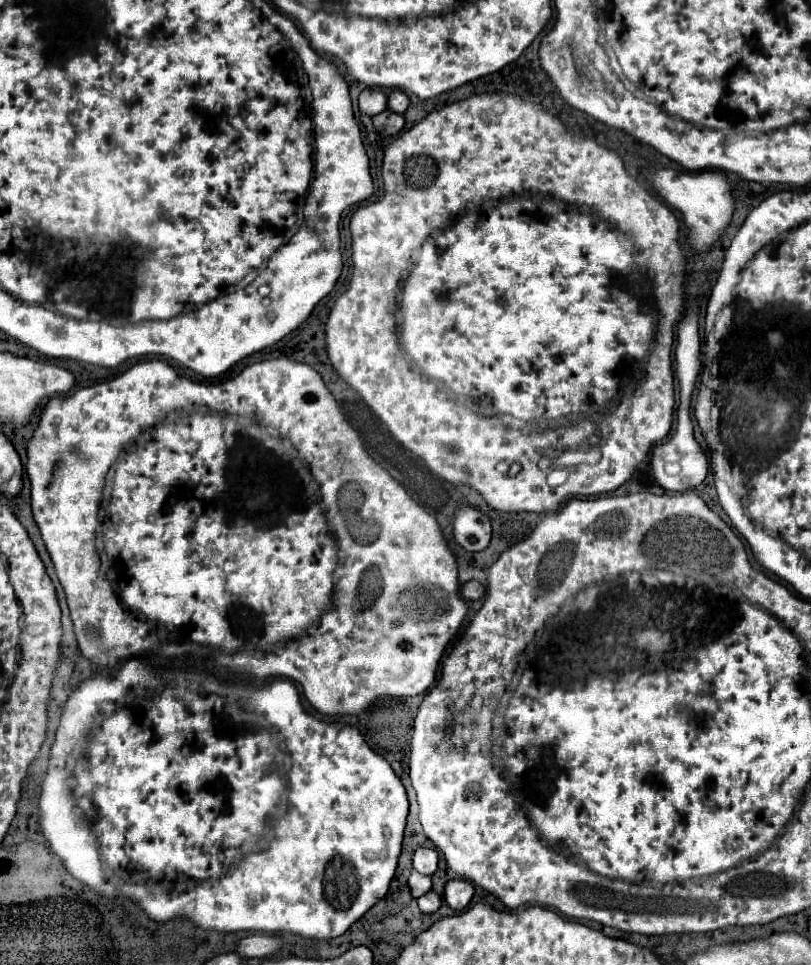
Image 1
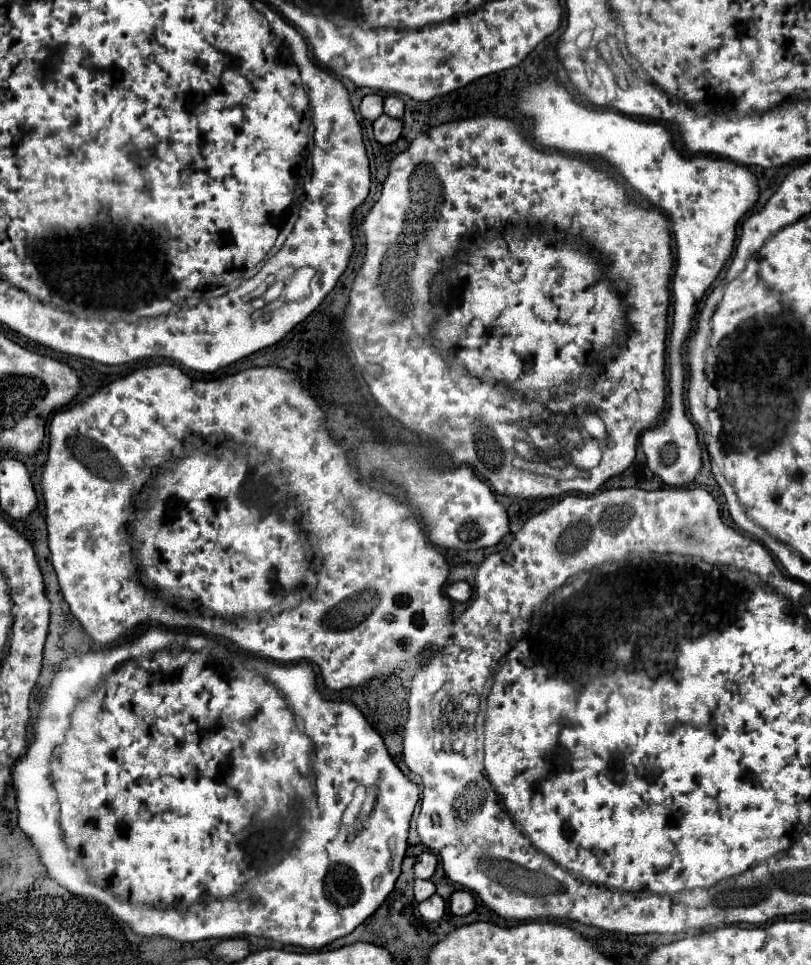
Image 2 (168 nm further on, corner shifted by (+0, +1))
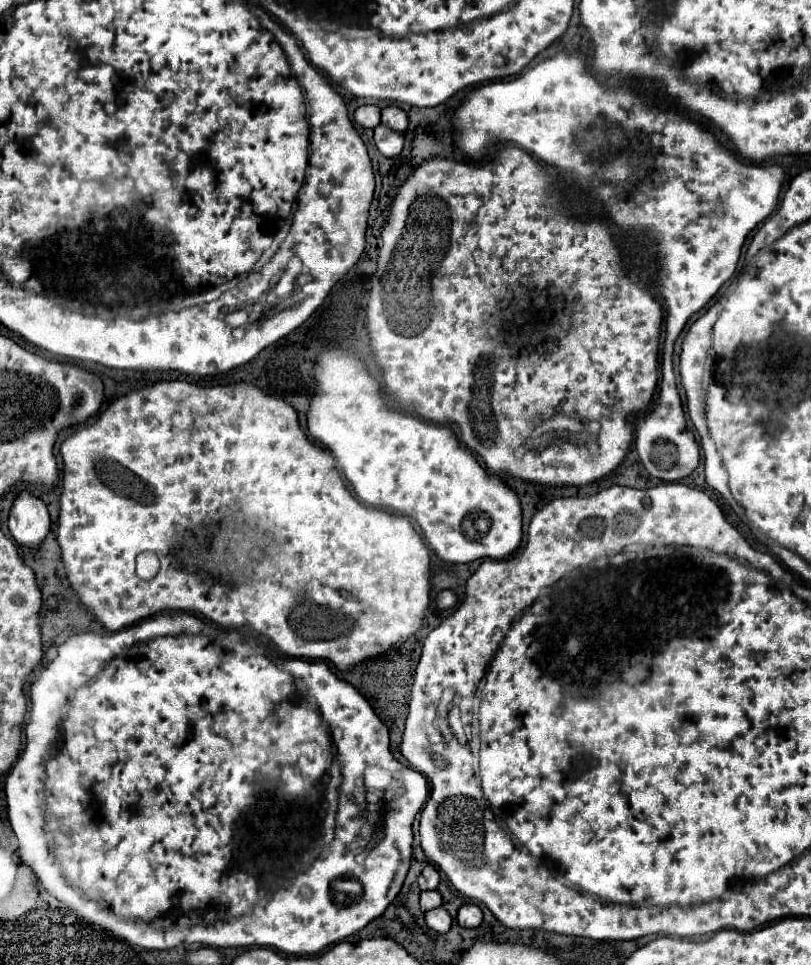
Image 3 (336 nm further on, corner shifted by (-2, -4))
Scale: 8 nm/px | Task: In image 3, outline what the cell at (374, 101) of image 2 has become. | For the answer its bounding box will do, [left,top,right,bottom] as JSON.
[353,105,381,129]

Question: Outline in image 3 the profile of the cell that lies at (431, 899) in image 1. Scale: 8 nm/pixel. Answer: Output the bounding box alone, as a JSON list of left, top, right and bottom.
[425,907,451,933]

